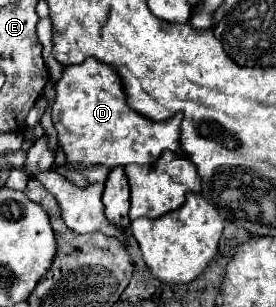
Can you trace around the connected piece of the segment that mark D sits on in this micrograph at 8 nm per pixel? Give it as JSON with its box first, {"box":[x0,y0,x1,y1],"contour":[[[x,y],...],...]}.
{"box":[52,58,182,166],"contour":[[[88,58],[82,64],[66,66],[62,78],[56,82],[56,100],[52,104],[52,122],[58,132],[58,146],[66,154],[68,164],[74,166],[126,166],[150,164],[164,150],[182,154],[180,150],[180,120],[174,116],[164,122],[152,122],[134,112],[126,104],[122,82],[114,68]]]}

